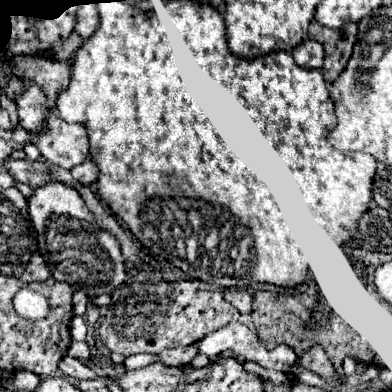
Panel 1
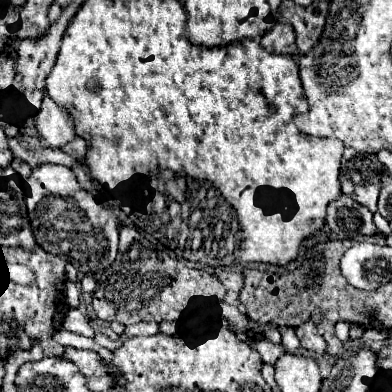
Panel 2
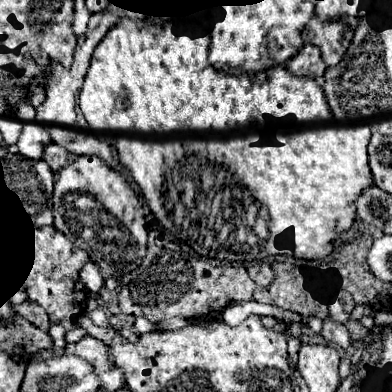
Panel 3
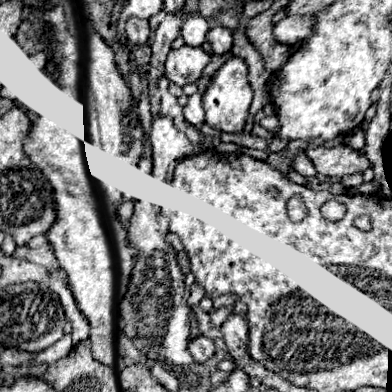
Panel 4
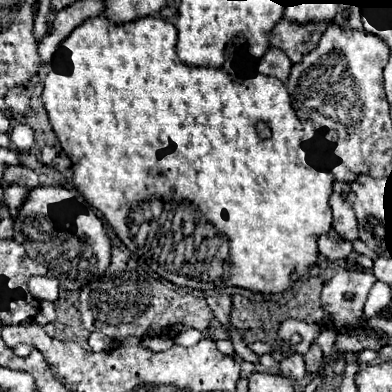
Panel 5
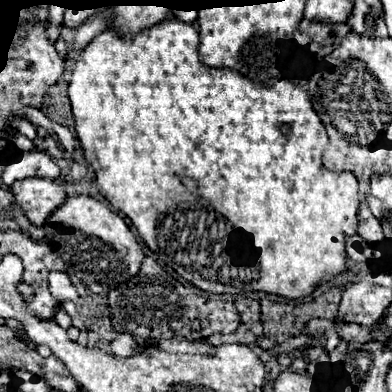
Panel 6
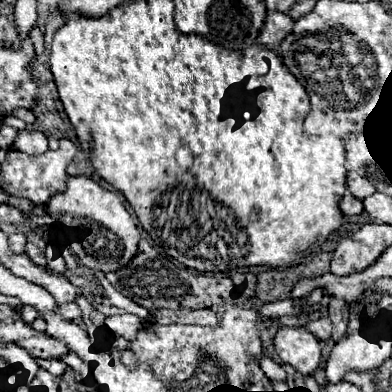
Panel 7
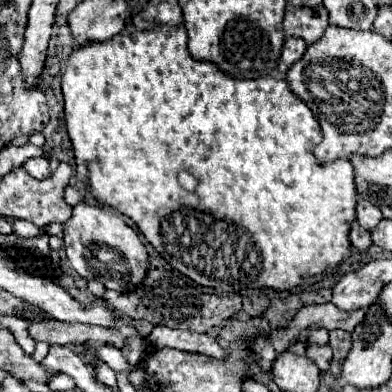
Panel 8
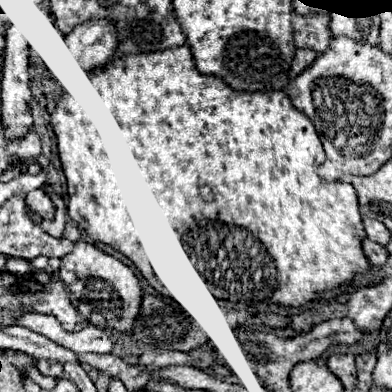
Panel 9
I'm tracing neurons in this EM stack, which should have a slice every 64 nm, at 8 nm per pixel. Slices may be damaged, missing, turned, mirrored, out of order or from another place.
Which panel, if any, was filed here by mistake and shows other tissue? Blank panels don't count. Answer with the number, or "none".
4

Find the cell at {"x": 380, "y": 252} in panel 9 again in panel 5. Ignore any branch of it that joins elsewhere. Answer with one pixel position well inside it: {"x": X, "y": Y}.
{"x": 332, "y": 246}

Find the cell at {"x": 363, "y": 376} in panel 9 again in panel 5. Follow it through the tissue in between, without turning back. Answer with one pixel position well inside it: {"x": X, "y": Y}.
{"x": 313, "y": 359}

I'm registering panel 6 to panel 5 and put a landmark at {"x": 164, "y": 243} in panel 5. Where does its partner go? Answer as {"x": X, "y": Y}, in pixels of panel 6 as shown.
{"x": 187, "y": 243}

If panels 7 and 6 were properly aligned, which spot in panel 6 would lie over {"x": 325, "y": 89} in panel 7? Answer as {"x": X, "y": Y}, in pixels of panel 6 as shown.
{"x": 344, "y": 130}

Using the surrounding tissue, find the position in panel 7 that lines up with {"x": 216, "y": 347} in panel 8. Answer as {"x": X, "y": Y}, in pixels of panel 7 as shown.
{"x": 215, "y": 323}

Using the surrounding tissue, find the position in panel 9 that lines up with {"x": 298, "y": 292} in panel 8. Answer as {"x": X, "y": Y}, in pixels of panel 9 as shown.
{"x": 313, "y": 302}

